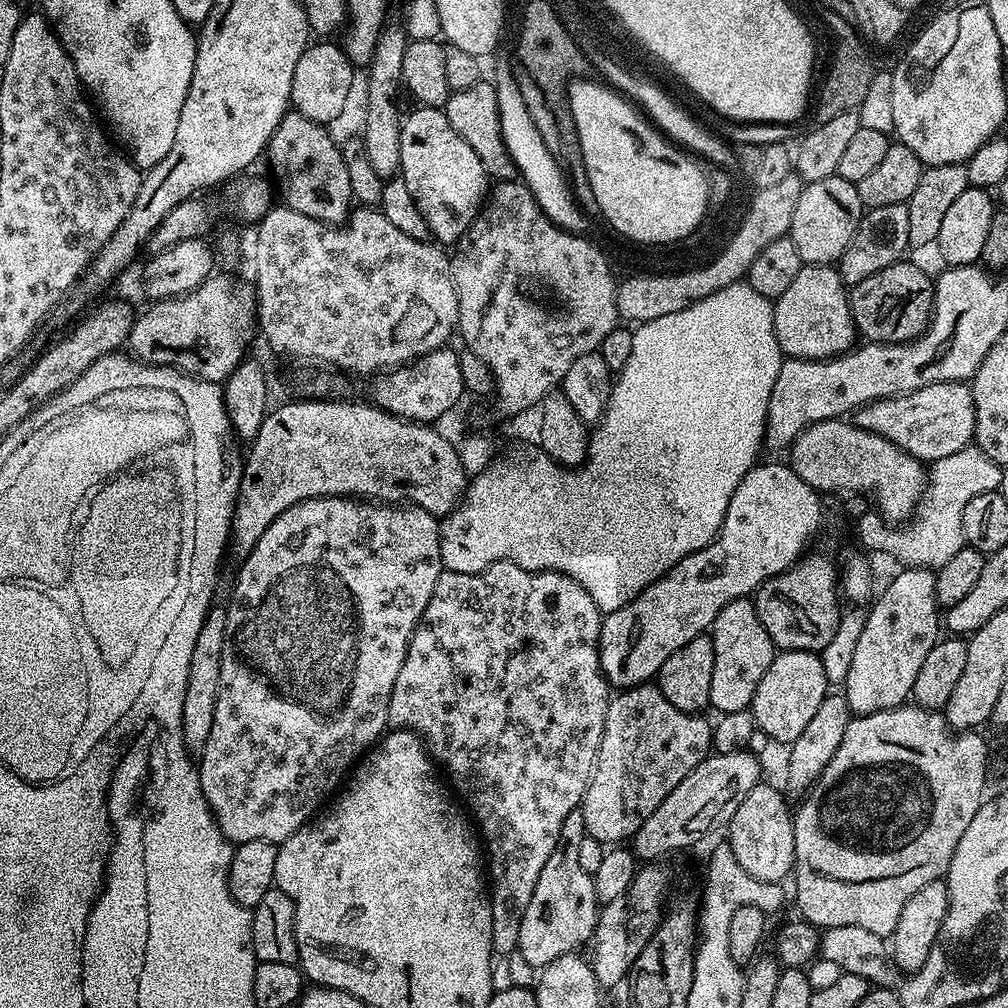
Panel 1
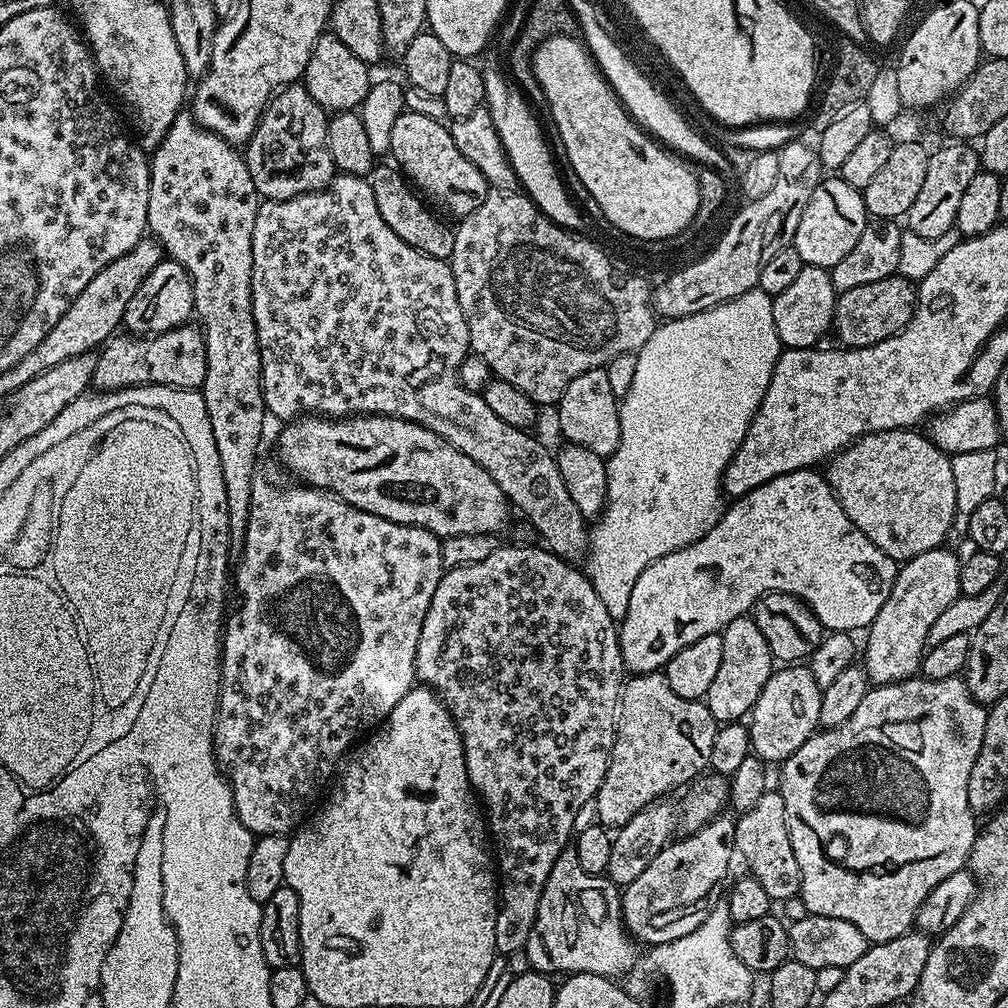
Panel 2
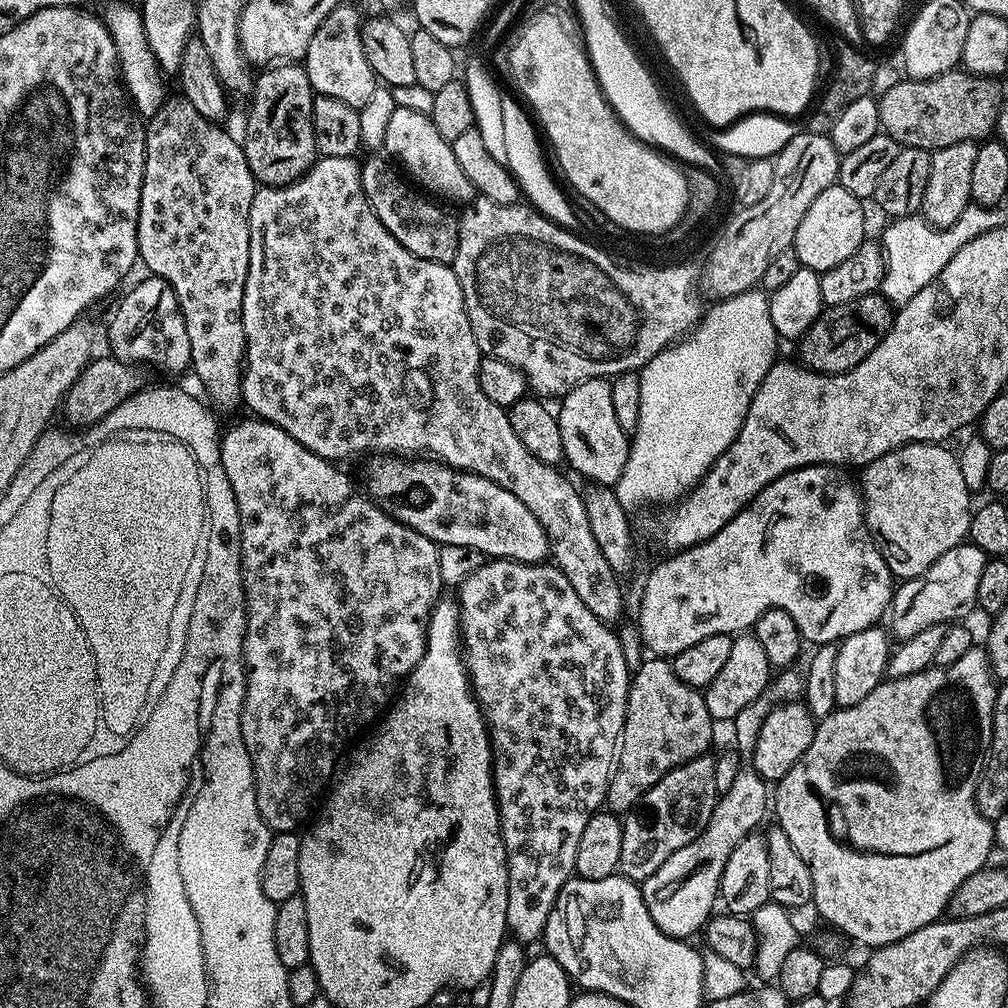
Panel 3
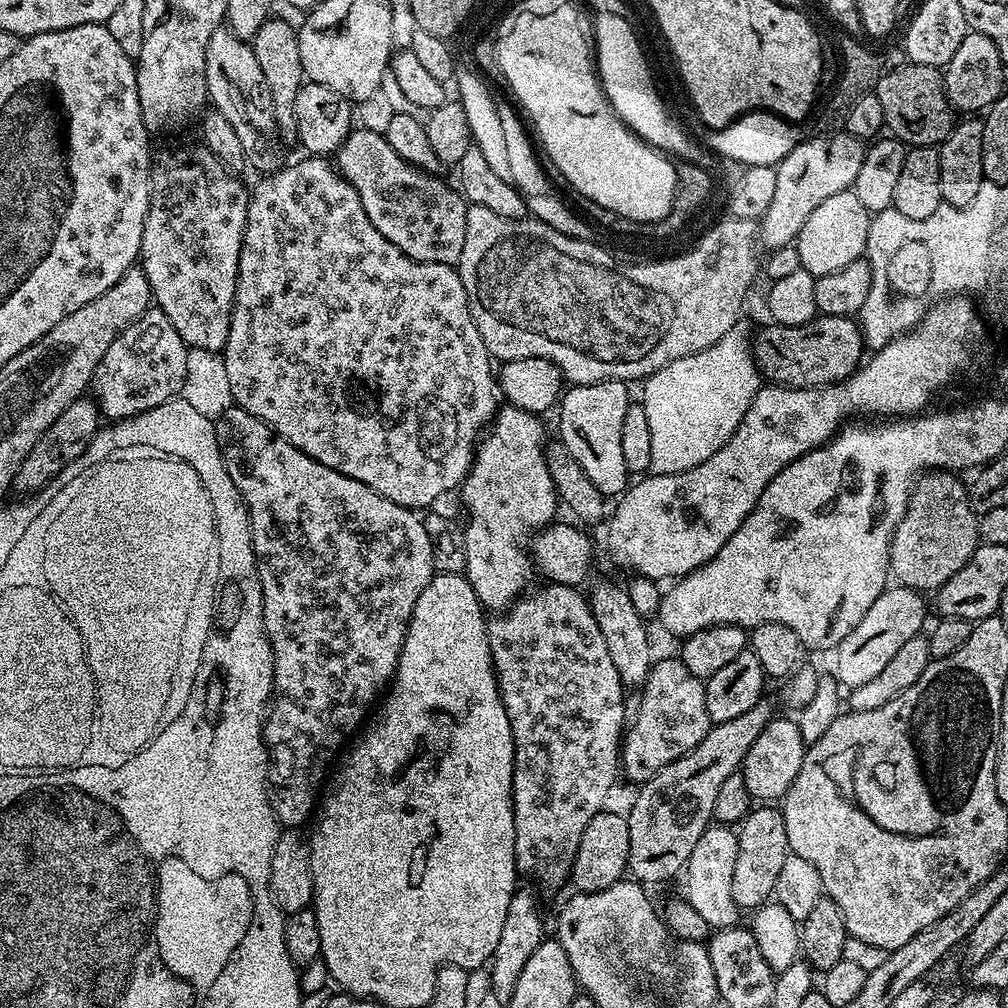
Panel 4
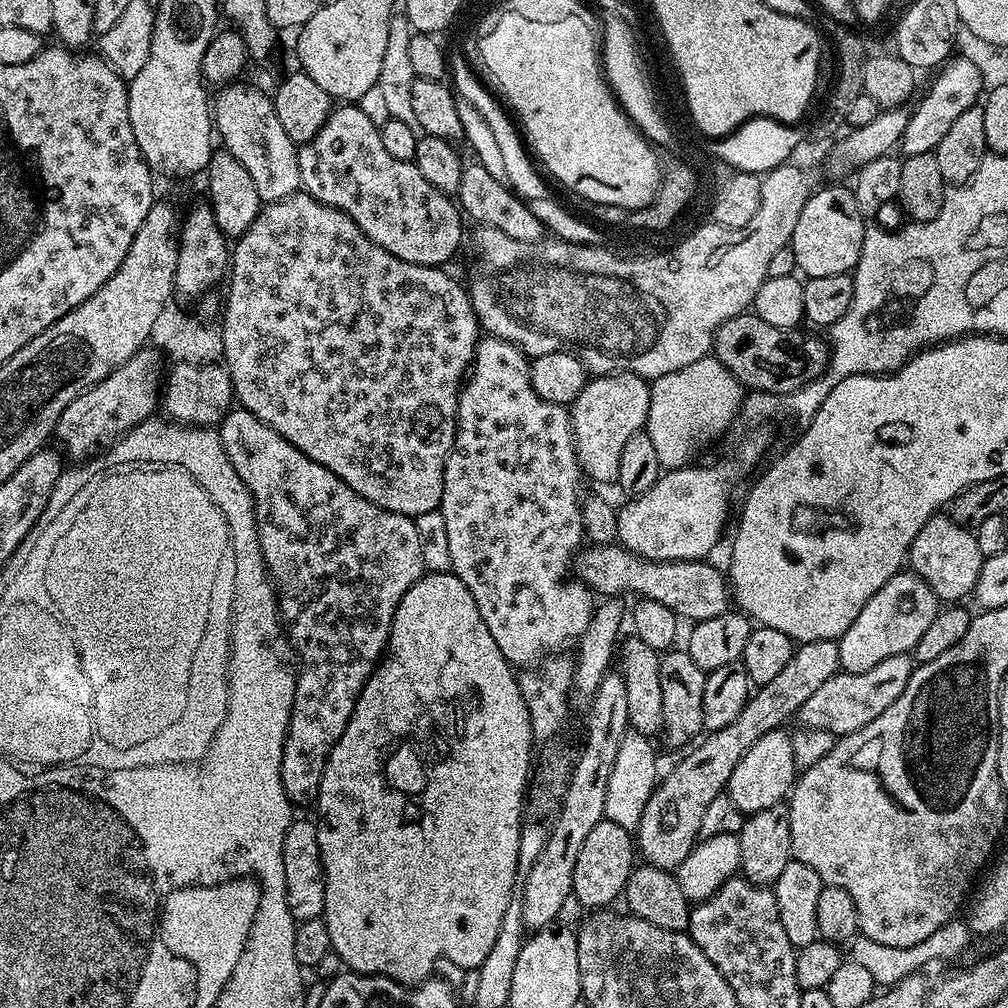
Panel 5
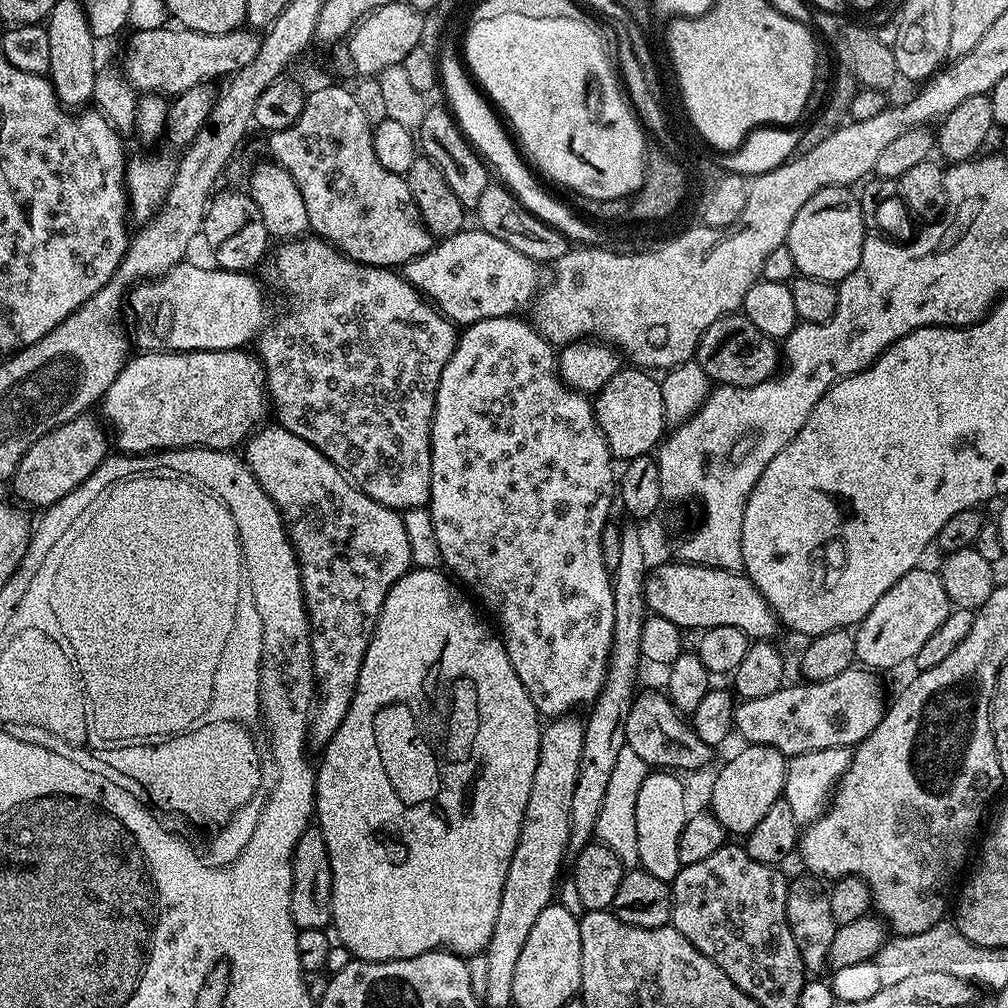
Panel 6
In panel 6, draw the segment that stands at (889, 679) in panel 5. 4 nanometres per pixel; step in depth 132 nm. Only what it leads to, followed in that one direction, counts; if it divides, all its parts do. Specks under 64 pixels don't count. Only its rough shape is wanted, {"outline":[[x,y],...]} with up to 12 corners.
{"outline":[[877,673],[737,703],[744,742],[785,758],[861,744],[882,722]]}

